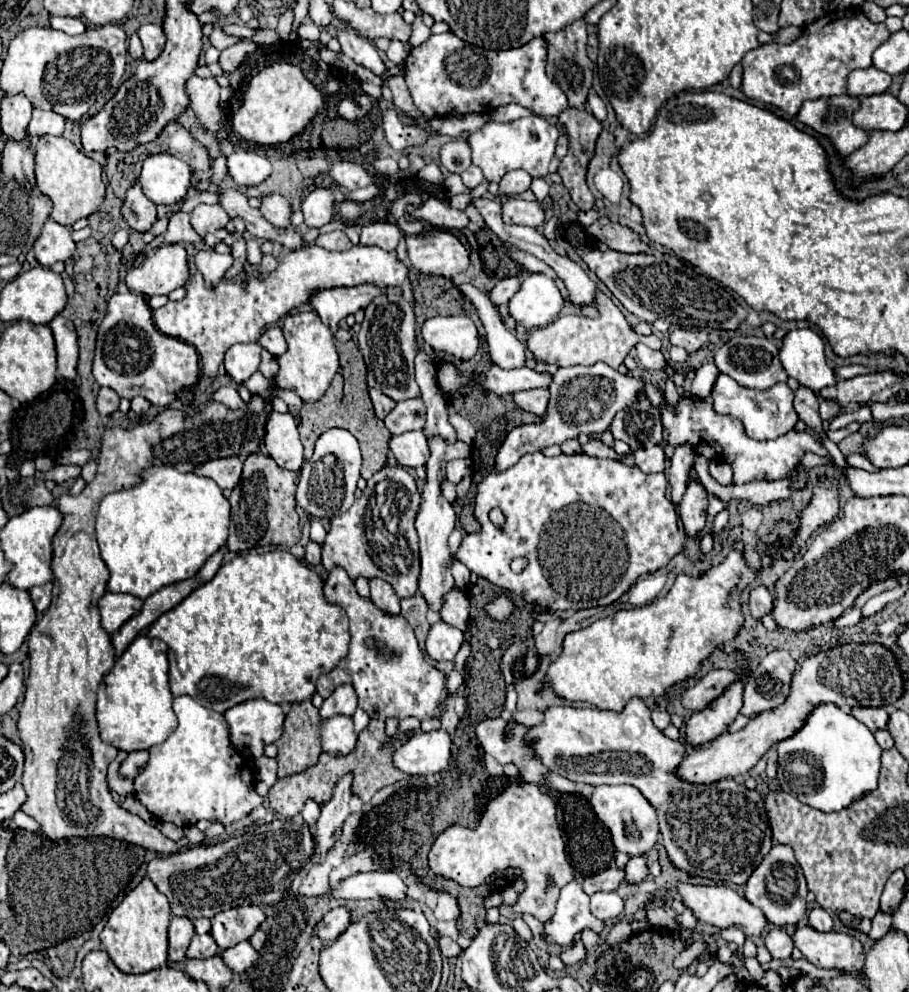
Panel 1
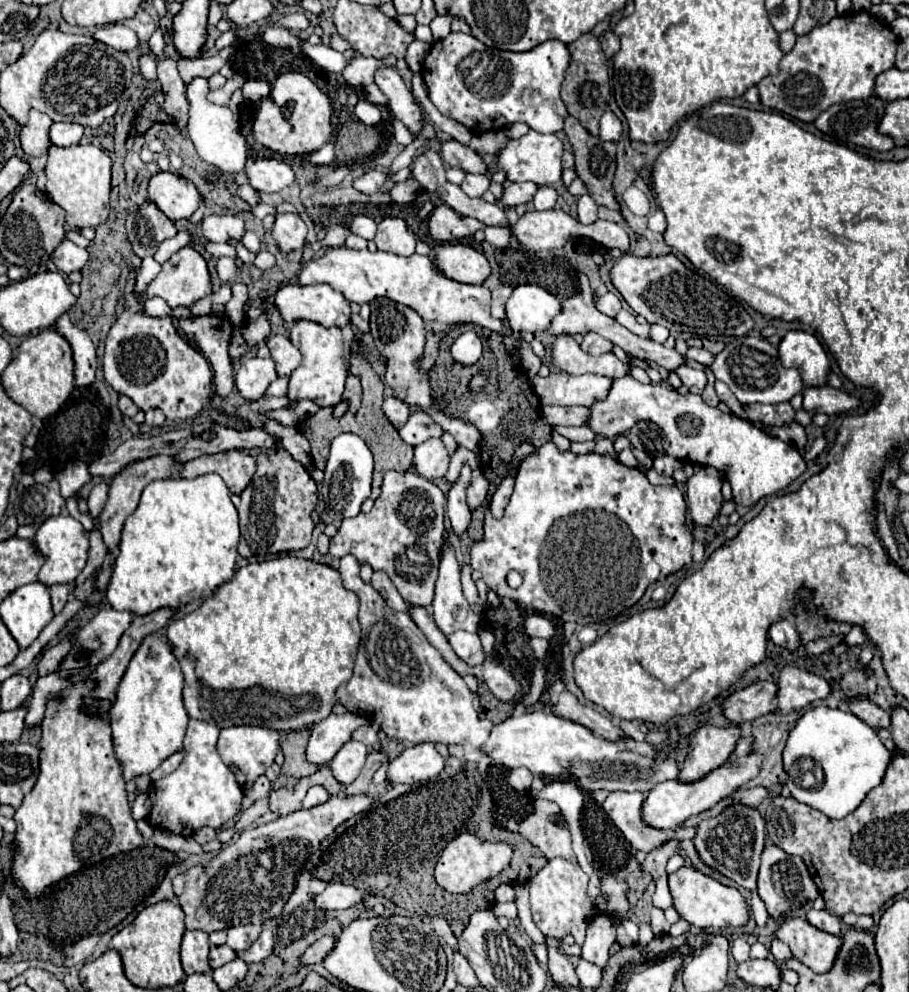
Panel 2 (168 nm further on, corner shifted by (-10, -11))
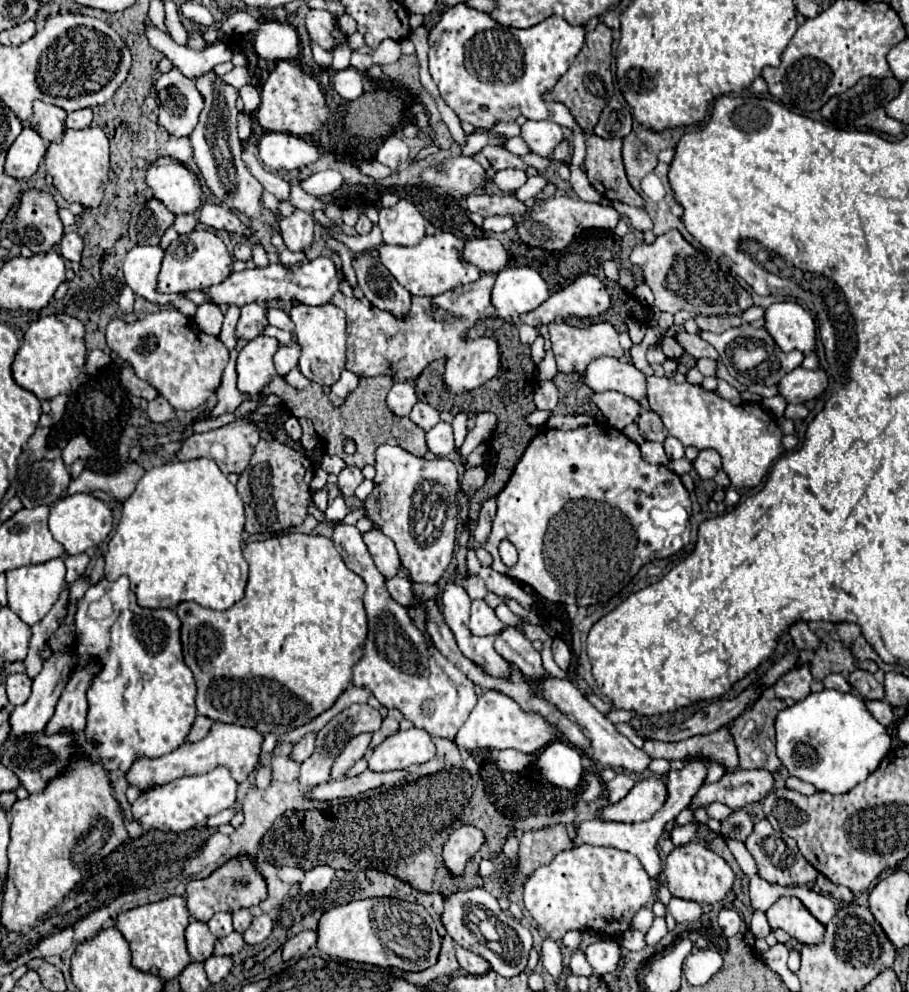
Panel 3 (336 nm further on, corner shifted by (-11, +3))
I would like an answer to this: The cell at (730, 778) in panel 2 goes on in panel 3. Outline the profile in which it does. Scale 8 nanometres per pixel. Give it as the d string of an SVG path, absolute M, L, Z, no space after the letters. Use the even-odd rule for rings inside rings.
M660 776L644 778L628 792L624 800L600 808L596 816L614 822L642 822L642 820L650 820L654 812L662 808L664 800L666 800L664 778Z

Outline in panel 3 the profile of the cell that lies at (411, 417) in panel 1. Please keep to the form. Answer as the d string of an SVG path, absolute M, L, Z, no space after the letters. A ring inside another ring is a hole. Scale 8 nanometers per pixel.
M418 402L410 412L410 420L416 422L420 428L430 430L432 426L436 426L440 422L440 412L426 402Z

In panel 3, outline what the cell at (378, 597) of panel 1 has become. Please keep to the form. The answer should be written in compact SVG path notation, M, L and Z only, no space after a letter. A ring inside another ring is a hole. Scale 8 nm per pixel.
M368 530L362 534L364 544L368 546L368 552L376 564L376 568L386 576L392 578L398 574L400 568L400 558L396 552L396 546L392 544L392 540L388 540L388 536L384 536L380 530Z

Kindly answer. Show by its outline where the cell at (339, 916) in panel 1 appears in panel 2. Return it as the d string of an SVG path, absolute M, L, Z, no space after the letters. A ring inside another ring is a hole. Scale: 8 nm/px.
M323 936L321 940L317 940L315 944L311 944L305 954L301 956L301 964L315 964L315 962L323 962L323 958L327 958L327 954L335 948L335 938L337 936Z

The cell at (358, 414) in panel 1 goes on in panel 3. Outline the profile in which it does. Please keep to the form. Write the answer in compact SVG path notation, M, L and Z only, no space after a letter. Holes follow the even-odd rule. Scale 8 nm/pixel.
M276 376L270 384L266 384L266 388L262 392L282 396L284 404L290 404L290 406L294 404L292 408L296 408L298 416L306 416L314 422L316 434L326 442L328 454L340 457L347 465L364 468L366 464L374 464L374 450L382 444L396 444L396 446L412 452L414 456L424 456L428 452L426 432L420 426L412 424L410 418L394 416L386 406L386 396L394 384L392 378L376 376L376 378L362 378L360 382L362 382L360 384L362 400L354 400L356 404L346 406L346 410L340 410L340 404L332 402L328 392L324 392L324 386L320 386L316 382L312 382L304 390L298 390L285 382L282 377ZM348 438L352 438L357 445L357 451L352 456L344 452L344 442Z

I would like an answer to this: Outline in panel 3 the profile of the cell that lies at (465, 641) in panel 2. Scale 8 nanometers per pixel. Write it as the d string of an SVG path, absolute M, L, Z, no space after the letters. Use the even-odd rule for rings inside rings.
M472 600L472 616L470 616L470 632L476 636L494 636L504 628L500 618L484 600Z

